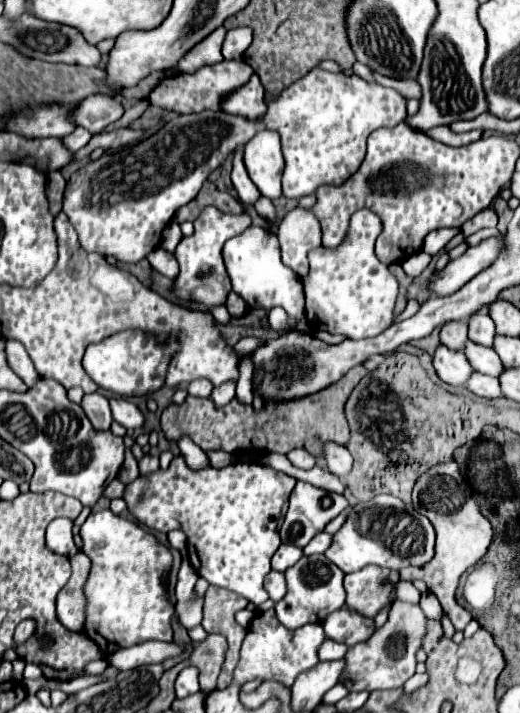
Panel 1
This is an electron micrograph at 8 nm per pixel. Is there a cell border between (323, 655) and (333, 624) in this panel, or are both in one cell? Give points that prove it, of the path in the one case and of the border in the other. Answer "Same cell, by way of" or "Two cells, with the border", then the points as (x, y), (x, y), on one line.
Two cells, with the border (325, 638), (330, 638), (331, 640), (337, 641), (338, 643), (343, 643), (348, 647)

